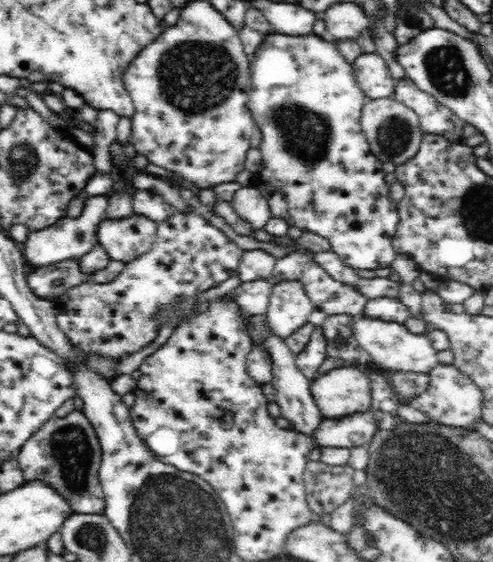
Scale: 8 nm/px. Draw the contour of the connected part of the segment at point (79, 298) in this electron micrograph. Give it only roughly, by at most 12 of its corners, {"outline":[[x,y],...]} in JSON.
{"outline":[[201,216],[157,225],[112,281],[54,300],[70,343],[130,355],[160,302],[236,273],[242,248]]}

